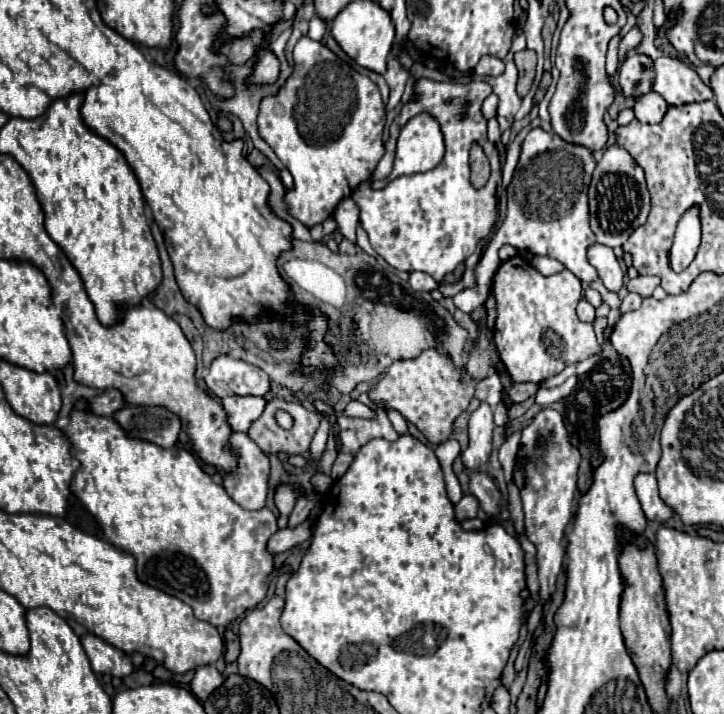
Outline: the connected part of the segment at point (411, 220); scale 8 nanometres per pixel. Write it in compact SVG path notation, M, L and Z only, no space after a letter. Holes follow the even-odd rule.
M420 78L414 84L416 100L406 102L390 126L390 138L384 144L386 152L382 158L395 155L396 143L402 126L416 114L432 114L440 126L446 140L446 154L442 162L432 168L432 172L400 176L392 180L384 190L372 190L371 180L361 183L352 200L360 208L360 224L366 230L372 248L396 270L402 272L426 272L436 282L442 282L446 274L454 272L460 262L464 262L476 248L482 238L487 238L496 222L496 184L500 180L500 160L496 146L486 138L486 118L480 112L480 106L486 96L492 94L490 84L486 82L438 82L430 78ZM466 112L466 118L460 114ZM472 142L478 142L490 164L492 174L486 186L474 188L470 184L470 166L468 152Z

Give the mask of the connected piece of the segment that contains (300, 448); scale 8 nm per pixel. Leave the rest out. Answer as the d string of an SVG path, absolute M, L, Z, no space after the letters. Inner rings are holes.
M272 398L268 400L262 416L248 428L246 434L250 434L250 438L254 438L254 442L266 454L278 454L278 452L304 454L310 448L310 442L316 430L318 430L318 414L314 410L308 410L296 402ZM276 410L286 410L292 414L294 426L290 432L282 430L276 424L274 420Z

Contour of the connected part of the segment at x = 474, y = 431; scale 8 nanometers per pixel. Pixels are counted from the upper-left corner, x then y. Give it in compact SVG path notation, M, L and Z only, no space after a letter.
M482 402L472 414L470 414L470 444L468 450L462 452L462 462L470 470L480 468L492 450L492 430L494 430L494 420L492 420L492 408Z

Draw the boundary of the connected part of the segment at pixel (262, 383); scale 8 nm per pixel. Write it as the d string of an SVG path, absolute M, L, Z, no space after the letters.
M218 356L204 380L216 398L230 394L266 396L270 392L270 378L262 368L230 356Z

